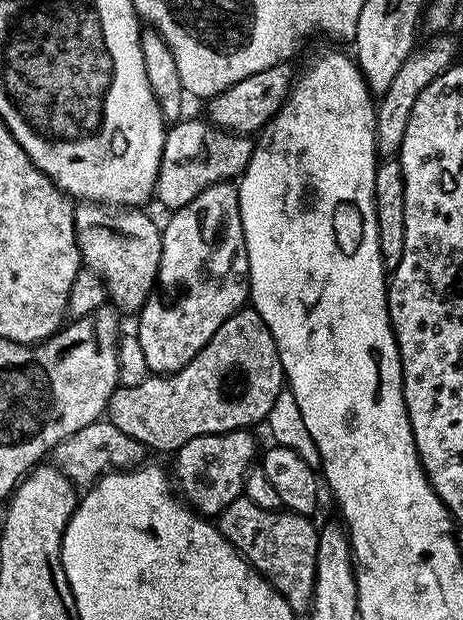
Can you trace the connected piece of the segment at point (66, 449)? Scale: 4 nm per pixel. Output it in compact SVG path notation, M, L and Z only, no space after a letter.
M102 418L83 426L83 430L75 430L75 434L56 444L51 453L51 460L75 486L88 486L107 472L128 470L146 463L145 455L145 445L131 438L131 434L123 434L119 426L110 424L108 419Z

